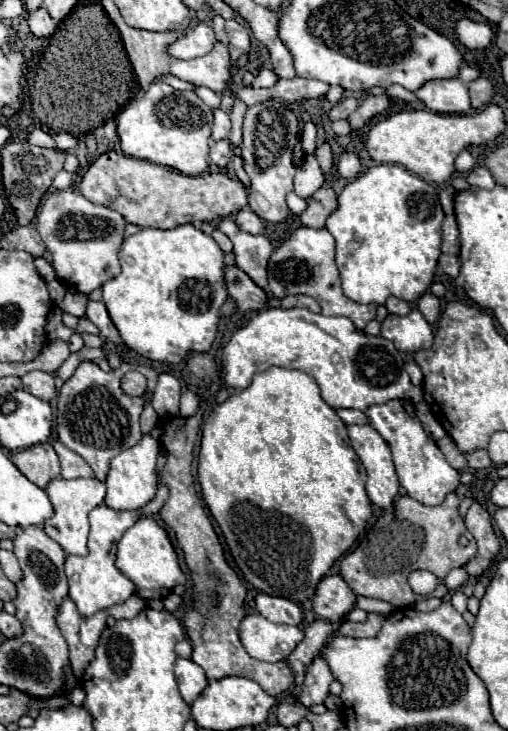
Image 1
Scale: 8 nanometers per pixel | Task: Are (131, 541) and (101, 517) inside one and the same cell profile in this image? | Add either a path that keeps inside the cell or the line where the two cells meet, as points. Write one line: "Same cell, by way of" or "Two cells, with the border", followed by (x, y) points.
Two cells, with the border (135, 595), (134, 582), (116, 566), (116, 558), (117, 545), (120, 538), (122, 538), (128, 528), (135, 524), (138, 517)

